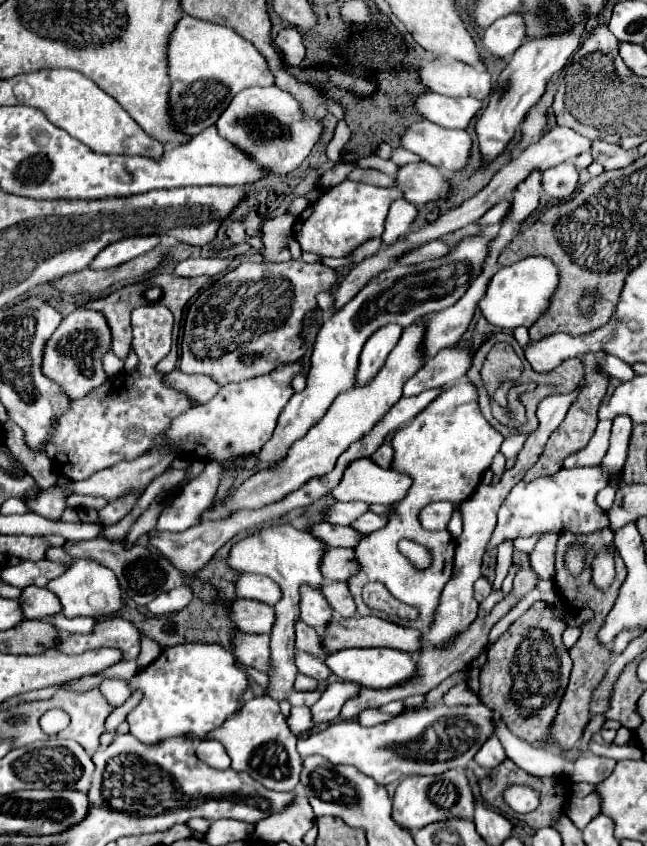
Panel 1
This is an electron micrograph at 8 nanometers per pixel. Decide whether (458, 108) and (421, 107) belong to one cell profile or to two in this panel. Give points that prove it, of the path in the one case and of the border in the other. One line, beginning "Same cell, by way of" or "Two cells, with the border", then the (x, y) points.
Same cell, by way of (440, 111)

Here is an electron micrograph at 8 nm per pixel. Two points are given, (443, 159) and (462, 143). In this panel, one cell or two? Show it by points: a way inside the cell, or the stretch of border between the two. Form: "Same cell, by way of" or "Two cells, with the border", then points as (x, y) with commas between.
Same cell, by way of (452, 148)

